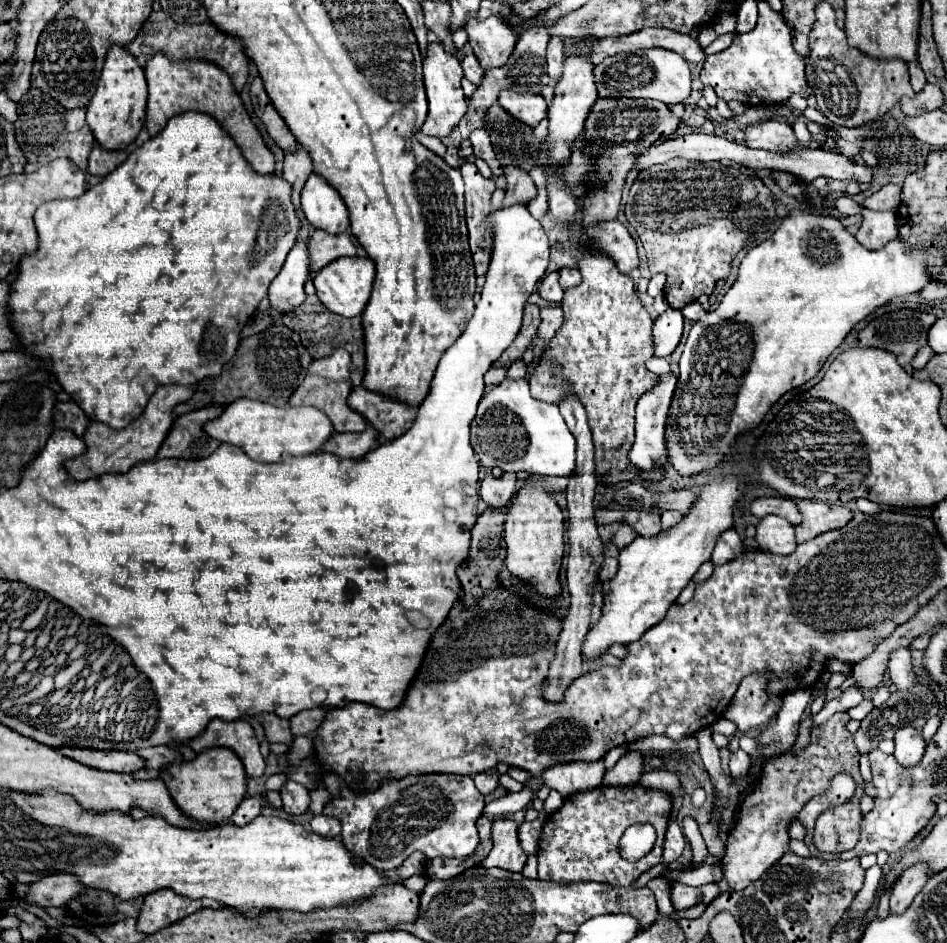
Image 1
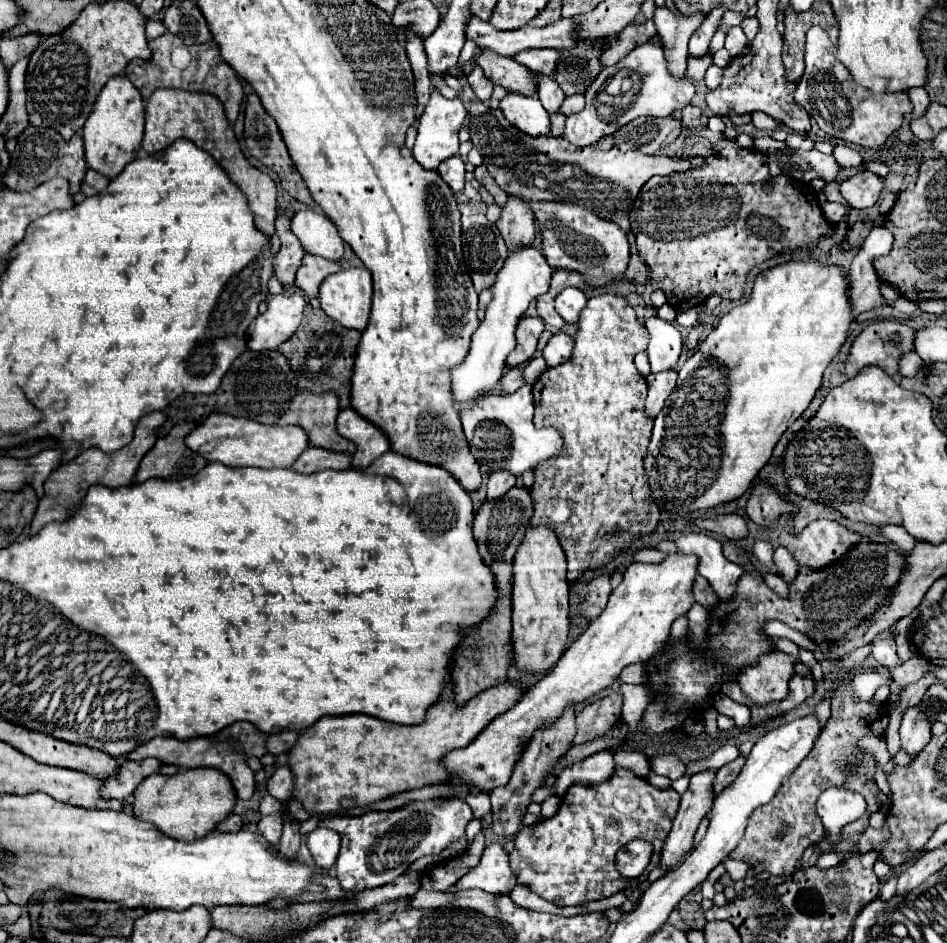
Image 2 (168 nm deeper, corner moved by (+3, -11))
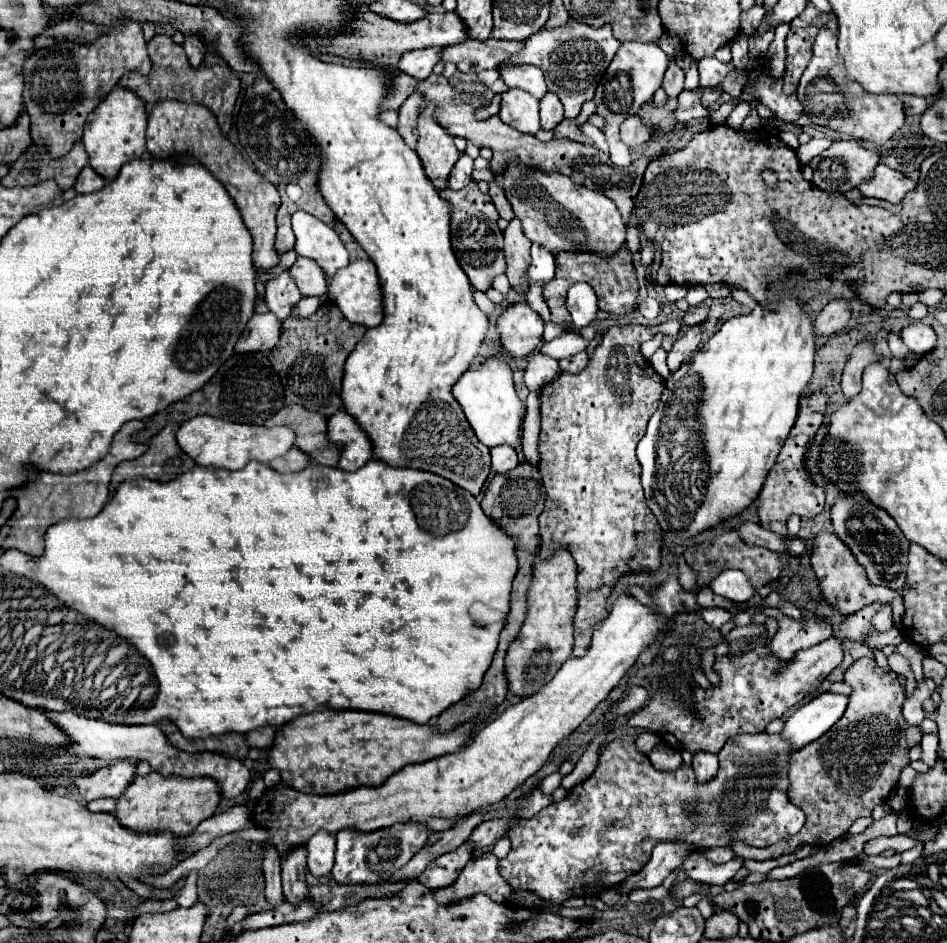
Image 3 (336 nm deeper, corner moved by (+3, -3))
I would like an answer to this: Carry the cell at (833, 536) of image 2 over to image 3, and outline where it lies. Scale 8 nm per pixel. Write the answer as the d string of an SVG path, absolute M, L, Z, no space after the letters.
M821 531L813 543L811 543L811 567L819 579L819 587L821 593L825 595L827 603L831 603L833 607L837 607L837 611L841 615L851 615L863 607L867 607L873 601L893 601L895 593L887 587L873 587L873 583L869 583L869 579L865 579L865 569L861 567L861 563L857 563L855 555L849 551L849 547L845 547L845 543L841 543L841 539L835 533L829 531Z

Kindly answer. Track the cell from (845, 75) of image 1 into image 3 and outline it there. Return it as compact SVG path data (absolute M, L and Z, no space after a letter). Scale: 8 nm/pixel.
M821 29L815 37L813 57L801 75L797 97L803 105L803 113L807 113L815 125L823 125L875 145L883 145L905 123L905 107L897 95L867 93L857 81L847 77L843 59L837 51L837 35L829 29Z

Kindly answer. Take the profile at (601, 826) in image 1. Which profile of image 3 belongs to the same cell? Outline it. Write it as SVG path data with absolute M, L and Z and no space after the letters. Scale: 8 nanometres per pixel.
M631 735L617 737L601 751L599 765L593 775L575 785L563 801L551 803L531 819L517 819L507 833L513 847L509 855L499 861L499 871L513 891L529 889L541 899L563 903L571 897L593 899L603 891L615 889L629 875L647 865L655 843L667 835L679 835L679 839L685 839L695 849L729 847L733 821L733 839L741 839L753 847L769 847L781 839L797 835L805 823L803 811L785 795L789 787L789 755L791 749L779 739L779 735L737 735L719 751L719 773L715 779L705 785L697 785L691 765L681 765L675 773L661 773L635 749L635 739Z

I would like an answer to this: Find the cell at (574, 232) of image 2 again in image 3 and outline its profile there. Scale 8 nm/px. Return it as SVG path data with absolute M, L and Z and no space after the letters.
M513 163L505 171L501 187L523 223L523 233L551 253L587 251L601 257L613 257L627 243L627 225L615 203L597 191L575 185L563 175L545 175Z

